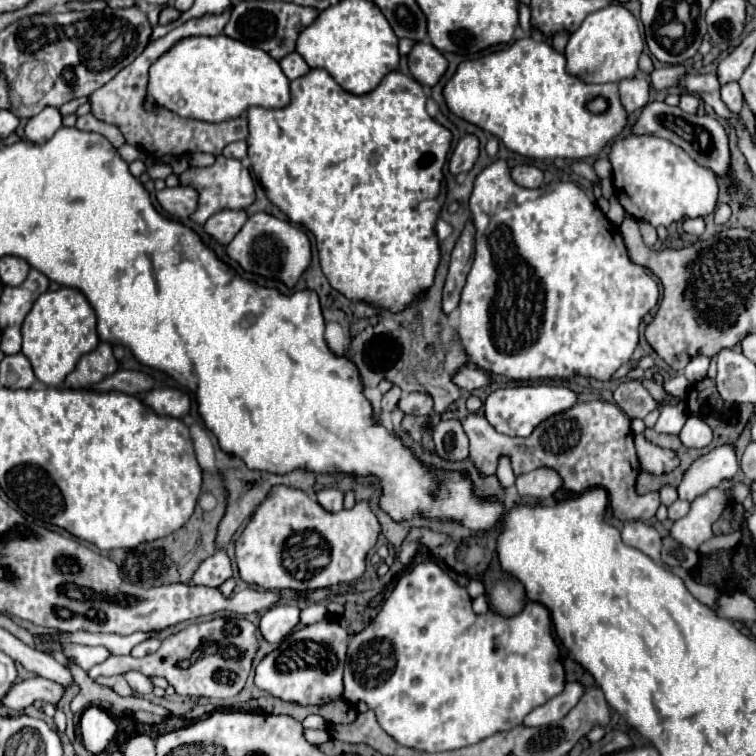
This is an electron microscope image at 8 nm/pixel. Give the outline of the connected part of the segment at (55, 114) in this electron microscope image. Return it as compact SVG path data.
M46 106L42 112L38 112L36 116L32 116L26 122L24 134L26 134L26 140L30 140L34 144L44 144L54 136L54 132L58 128L62 128L60 110L54 106Z

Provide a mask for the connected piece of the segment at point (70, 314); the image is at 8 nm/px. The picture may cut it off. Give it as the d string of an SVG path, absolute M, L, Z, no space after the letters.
M58 288L56 292L46 292L46 294L38 296L38 300L34 302L26 320L22 322L22 354L30 360L36 378L46 386L54 386L54 388L64 386L64 380L74 370L78 358L82 354L88 354L90 350L94 350L98 344L100 344L100 338L96 334L94 310L86 302L84 294L74 288Z

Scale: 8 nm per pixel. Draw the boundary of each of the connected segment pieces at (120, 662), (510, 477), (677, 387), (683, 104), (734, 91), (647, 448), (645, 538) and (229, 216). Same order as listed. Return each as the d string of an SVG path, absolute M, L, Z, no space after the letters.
M214 618L214 620L208 620L208 622L200 622L200 624L190 624L190 626L182 628L180 632L174 632L174 634L166 636L162 640L162 646L154 654L148 654L144 658L110 656L102 664L92 666L88 670L88 676L90 678L98 678L98 676L126 674L128 670L138 670L144 676L164 676L168 680L168 684L180 696L232 698L244 688L244 682L246 682L248 674L250 674L250 666L252 666L252 658L254 658L256 650L258 650L258 634L256 634L256 626L252 622L248 622L246 618Z
M502 456L500 458L496 476L498 476L498 482L500 482L502 488L510 488L510 486L514 486L516 476L514 476L514 472L512 472L511 463L507 456Z
M656 372L656 374L652 376L652 380L662 386L662 390L666 392L668 398L682 398L682 396L688 394L688 388L690 388L690 382L688 382L682 374L680 374L680 376L674 376L674 378L670 378L670 380L666 380L662 374Z
M682 92L682 94L680 94L680 104L678 104L678 106L680 106L682 110L694 114L694 112L698 110L698 98L696 98L694 94L690 94L690 92Z
M734 80L734 82L728 82L722 86L722 100L728 104L730 110L734 112L740 112L742 110L742 104L744 104L744 94L740 90L740 84Z
M642 434L634 436L636 442L636 450L638 450L638 460L642 470L650 472L650 474L664 474L664 472L672 472L680 460L676 456L676 452L660 448L652 442L648 442Z
M628 522L622 528L622 540L624 544L638 548L652 560L660 562L660 552L662 552L662 536L648 524L644 522Z
M222 210L208 218L208 222L204 224L204 232L218 244L226 246L230 238L234 238L234 234L238 234L238 230L244 226L246 218L248 214L244 210Z

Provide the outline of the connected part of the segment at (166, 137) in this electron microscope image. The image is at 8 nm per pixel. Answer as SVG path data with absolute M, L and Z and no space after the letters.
M226 8L220 14L204 14L200 18L192 18L186 24L180 24L178 28L168 32L164 38L158 38L158 40L150 42L146 46L146 50L132 64L122 68L110 82L106 82L102 88L98 88L90 96L94 116L102 122L118 126L128 144L144 146L142 150L146 150L150 156L156 156L156 158L166 156L166 154L182 156L186 152L210 152L214 156L218 156L218 154L222 154L222 148L226 144L248 138L248 120L246 120L244 114L240 118L234 118L234 120L226 120L226 122L220 122L220 124L210 124L210 122L202 122L202 120L194 120L194 118L176 116L174 112L164 110L164 108L160 108L160 112L156 112L156 114L150 114L142 108L142 102L146 98L146 82L148 82L146 70L150 68L150 64L158 56L162 56L174 42L178 42L178 38L218 36L218 34L222 34L226 22L230 20L230 10L232 8Z

